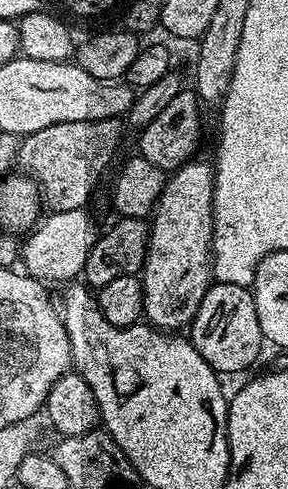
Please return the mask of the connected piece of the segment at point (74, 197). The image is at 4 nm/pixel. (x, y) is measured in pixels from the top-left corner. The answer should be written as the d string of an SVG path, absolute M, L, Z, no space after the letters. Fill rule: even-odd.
M115 119L99 121L63 121L63 125L47 125L47 129L39 129L39 133L31 133L20 140L17 147L17 163L22 172L36 179L41 190L41 202L50 212L82 209L89 199L89 194L97 187L101 174L109 167L117 146L121 143L122 124Z

